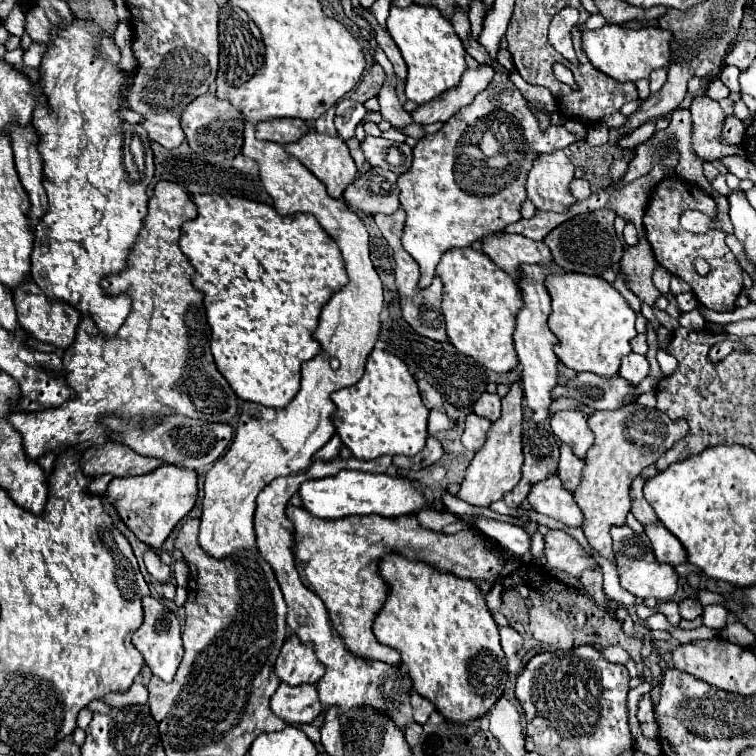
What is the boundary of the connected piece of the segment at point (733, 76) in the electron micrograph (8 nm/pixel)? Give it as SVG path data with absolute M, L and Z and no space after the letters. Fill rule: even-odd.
M725 66L719 78L723 80L723 84L725 84L729 90L739 92L739 74L741 74L741 70L739 70L737 66Z

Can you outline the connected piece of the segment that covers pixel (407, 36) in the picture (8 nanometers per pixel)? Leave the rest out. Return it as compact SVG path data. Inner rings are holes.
M391 6L391 14L387 18L387 30L395 44L399 46L405 62L407 62L407 80L405 80L405 96L417 104L425 104L457 86L463 72L467 70L465 62L465 46L451 22L445 20L435 6L407 6L397 8Z

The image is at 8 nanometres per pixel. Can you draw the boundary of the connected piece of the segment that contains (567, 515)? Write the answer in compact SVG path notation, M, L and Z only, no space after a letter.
M549 476L549 480L533 484L527 500L533 510L559 520L565 526L583 526L583 512L577 508L573 494L563 488L559 476Z

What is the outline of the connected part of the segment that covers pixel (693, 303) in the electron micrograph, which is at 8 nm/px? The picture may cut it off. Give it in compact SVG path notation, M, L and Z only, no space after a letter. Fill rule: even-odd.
M692 292L678 294L676 301L682 313L690 312L698 306L698 301Z

